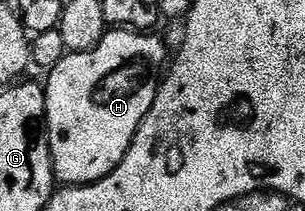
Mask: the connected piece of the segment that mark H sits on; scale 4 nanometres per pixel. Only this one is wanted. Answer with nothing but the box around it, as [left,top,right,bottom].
[44,28,167,186]

